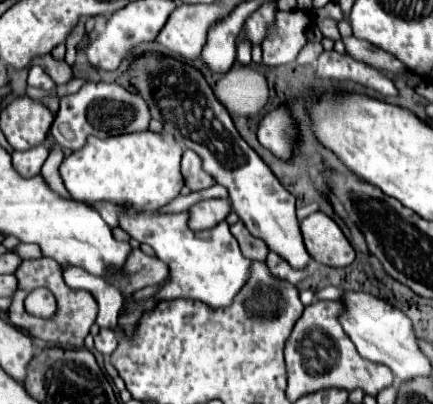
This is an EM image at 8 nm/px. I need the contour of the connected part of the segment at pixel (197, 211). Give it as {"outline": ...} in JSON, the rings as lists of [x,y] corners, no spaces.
{"outline":[[[204,199],[198,201],[188,209],[188,227],[192,231],[210,229],[218,221],[224,221],[230,213],[230,201],[228,199]]]}

